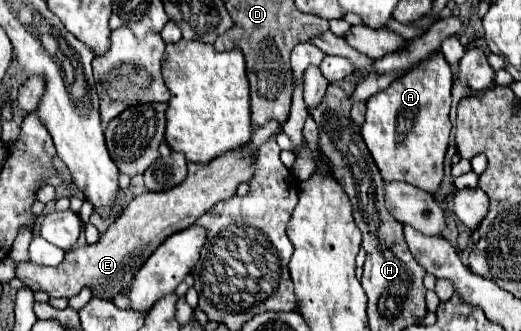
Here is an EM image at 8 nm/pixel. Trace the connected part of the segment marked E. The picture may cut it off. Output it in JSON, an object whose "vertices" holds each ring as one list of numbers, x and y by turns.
{"vertices":[[246,144,242,146,242,150,238,150,238,154,226,154,226,158,216,158,210,164,188,162,188,176,182,184,170,190,144,192,136,196,100,236,98,244,66,252,62,264,54,268,34,266,32,262,16,262,16,278,20,278,32,290,42,290,50,296,72,298,84,286,92,286,94,296,102,296,108,300,112,300,120,292,128,294,128,286,138,268,170,234,190,228,216,202,234,196,240,182,250,180,252,156,254,150,250,144]]}

